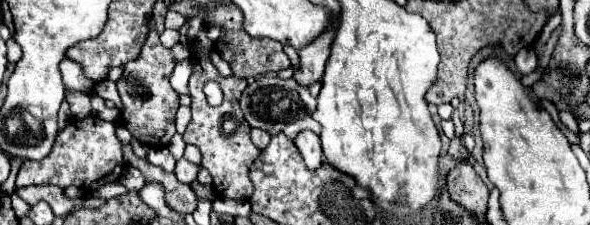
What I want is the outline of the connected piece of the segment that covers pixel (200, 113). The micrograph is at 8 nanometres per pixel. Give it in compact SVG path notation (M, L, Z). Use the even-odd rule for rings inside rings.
M205 26L195 36L193 46L197 48L197 54L191 54L193 72L191 72L191 78L189 78L189 92L191 92L191 100L193 100L193 104L191 104L193 116L191 116L191 122L189 122L189 126L187 126L185 134L183 134L183 140L187 144L195 144L201 150L201 154L203 154L201 166L211 172L213 188L215 188L215 192L219 196L235 198L235 200L249 200L249 196L253 194L253 184L249 182L247 174L249 174L249 168L251 168L253 160L259 156L261 150L251 142L251 138L249 138L251 128L245 122L245 118L241 116L241 108L239 108L239 96L247 86L247 80L219 74L219 70L213 66L213 62L207 56L215 48L215 42L211 42L207 38L207 28ZM207 80L217 80L221 84L221 88L223 88L225 100L217 108L211 108L207 104L207 100L205 100L203 84Z

